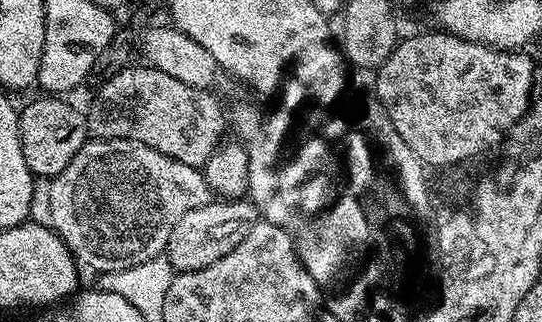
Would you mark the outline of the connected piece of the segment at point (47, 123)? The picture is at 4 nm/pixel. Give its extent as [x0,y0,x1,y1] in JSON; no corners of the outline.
[18,95,88,179]

